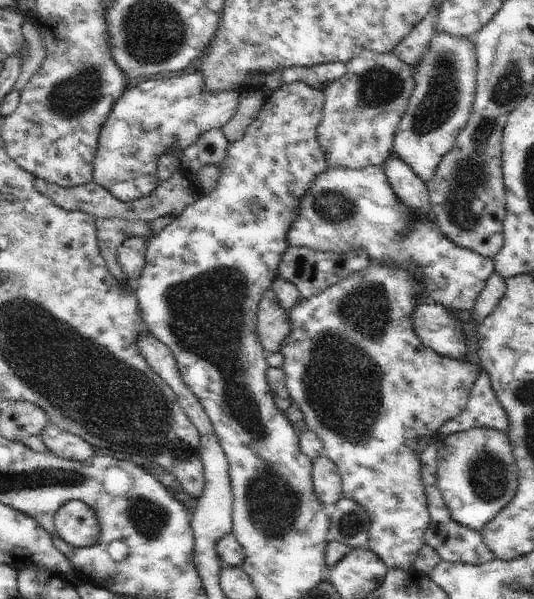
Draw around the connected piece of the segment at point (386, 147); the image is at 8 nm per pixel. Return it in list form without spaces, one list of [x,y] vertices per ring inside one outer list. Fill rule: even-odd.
[[[363,51],[347,63],[346,73],[325,90],[324,114],[317,127],[317,138],[325,153],[326,170],[342,166],[355,170],[366,166],[382,166],[393,154],[393,139],[416,87],[413,67],[394,53]]]

